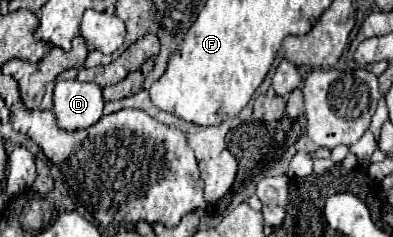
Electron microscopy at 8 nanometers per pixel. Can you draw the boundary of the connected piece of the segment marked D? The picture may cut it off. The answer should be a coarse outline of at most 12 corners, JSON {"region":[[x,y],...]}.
{"region":[[58,81],[54,115],[64,131],[102,117],[96,83]]}

